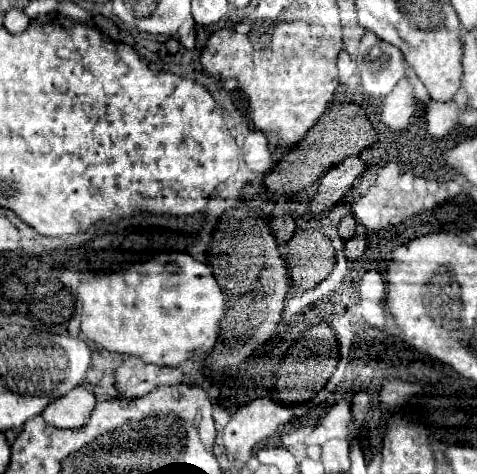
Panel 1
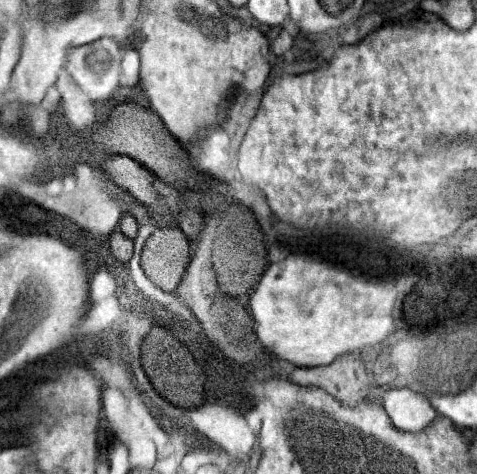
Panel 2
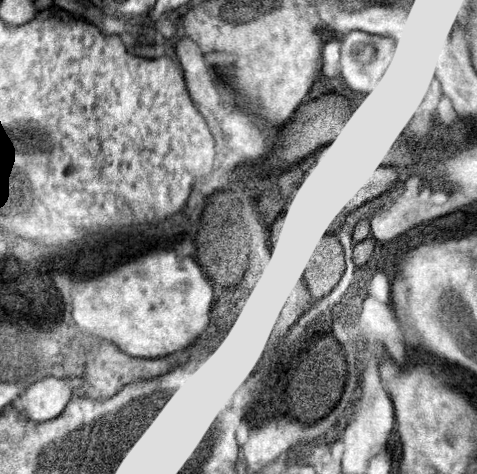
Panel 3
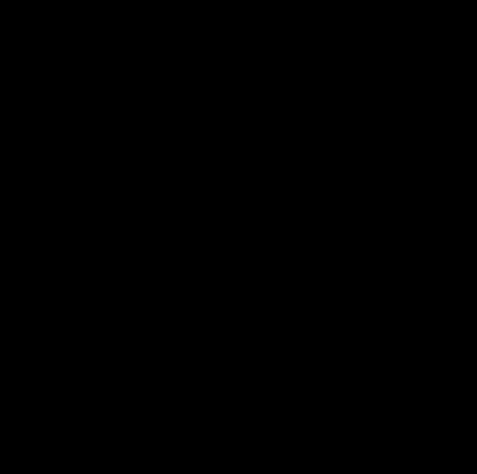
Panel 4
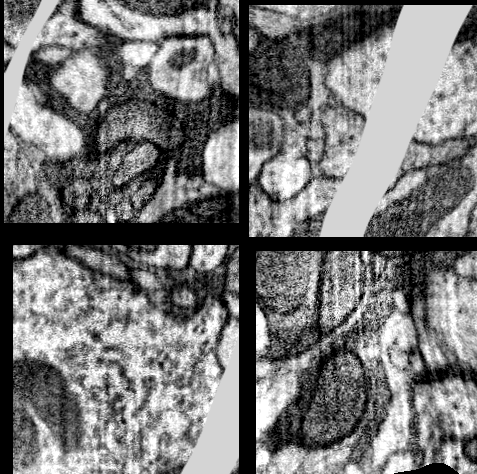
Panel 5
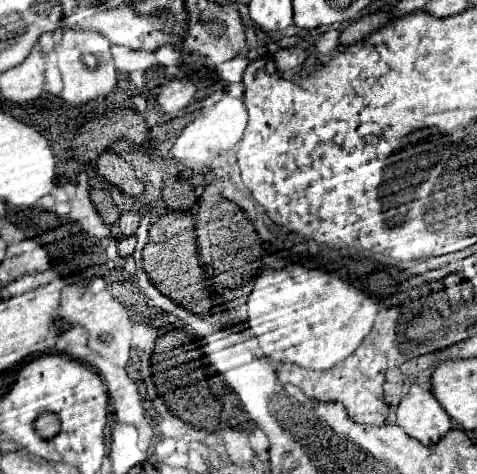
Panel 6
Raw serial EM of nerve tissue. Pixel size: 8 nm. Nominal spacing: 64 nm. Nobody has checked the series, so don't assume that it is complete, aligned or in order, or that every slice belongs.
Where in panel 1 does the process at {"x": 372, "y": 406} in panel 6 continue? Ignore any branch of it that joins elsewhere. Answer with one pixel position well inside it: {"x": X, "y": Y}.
{"x": 134, "y": 378}

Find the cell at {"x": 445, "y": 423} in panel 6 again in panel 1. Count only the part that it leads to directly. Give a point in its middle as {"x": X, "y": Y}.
{"x": 72, "y": 412}

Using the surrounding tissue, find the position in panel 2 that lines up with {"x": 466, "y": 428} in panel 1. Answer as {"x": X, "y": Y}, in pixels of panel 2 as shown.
{"x": 10, "y": 428}

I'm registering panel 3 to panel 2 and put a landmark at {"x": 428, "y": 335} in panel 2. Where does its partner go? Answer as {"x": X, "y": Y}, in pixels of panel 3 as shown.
{"x": 34, "y": 327}

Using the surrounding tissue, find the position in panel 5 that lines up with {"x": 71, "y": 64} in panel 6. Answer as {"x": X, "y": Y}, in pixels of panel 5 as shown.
{"x": 200, "y": 61}

